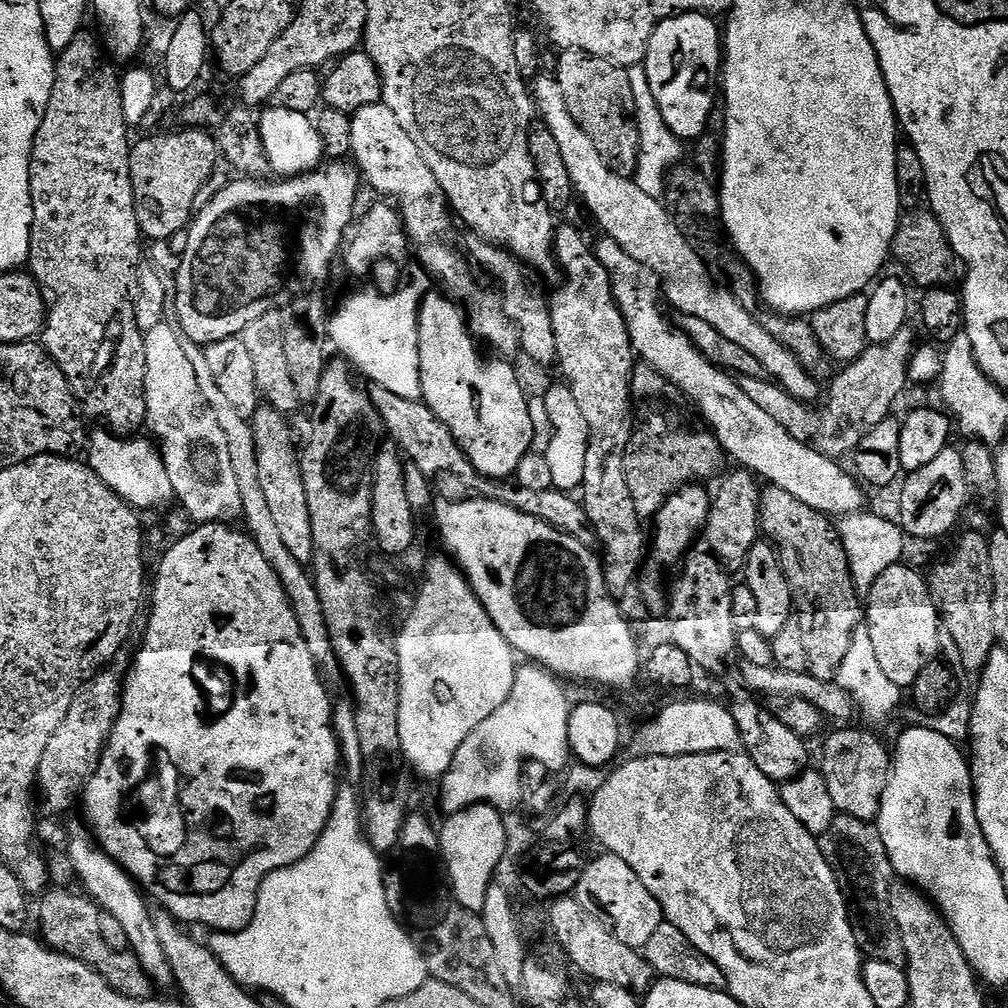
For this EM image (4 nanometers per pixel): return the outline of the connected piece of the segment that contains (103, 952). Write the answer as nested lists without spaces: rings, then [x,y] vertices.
[[[48,890],[39,897],[40,900],[40,932],[45,944],[56,952],[65,952],[70,958],[78,958],[78,962],[86,962],[86,966],[96,969],[118,994],[126,994],[126,998],[149,999],[153,995],[154,985],[142,970],[142,964],[130,950],[119,952],[106,942],[102,942],[98,930],[98,918],[101,908],[91,896],[83,891]]]

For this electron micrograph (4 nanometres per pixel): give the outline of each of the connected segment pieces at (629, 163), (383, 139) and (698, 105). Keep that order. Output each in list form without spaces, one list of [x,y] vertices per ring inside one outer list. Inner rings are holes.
[[[577,48],[561,51],[559,55],[560,61],[556,64],[554,75],[558,86],[562,86],[562,98],[566,98],[566,110],[570,110],[574,122],[578,122],[578,126],[582,126],[582,130],[586,130],[590,142],[594,142],[594,150],[602,152],[602,162],[606,162],[606,166],[610,166],[612,171],[617,172],[619,176],[631,177],[636,170],[636,158],[632,153],[635,153],[636,146],[640,143],[640,135],[636,129],[633,113],[630,111],[632,91],[630,90],[628,69],[619,68],[617,64],[611,64],[609,60],[591,56],[589,52],[579,52]],[[604,140],[624,140],[624,148],[628,151],[628,156],[623,156],[620,152],[605,150]]]
[[[383,102],[362,106],[357,112],[351,113],[351,117],[350,156],[363,183],[367,187],[369,184],[380,195],[377,197],[387,198],[398,209],[400,219],[404,221],[404,230],[414,252],[416,248],[421,266],[441,284],[437,285],[447,295],[463,307],[468,318],[469,332],[477,341],[484,343],[485,340],[496,351],[493,353],[504,358],[515,357],[520,352],[520,339],[516,328],[506,318],[499,291],[491,287],[483,288],[476,281],[477,273],[466,259],[465,253],[461,249],[459,252],[452,245],[452,240],[448,237],[448,231],[454,225],[450,205],[442,186],[438,186],[438,178],[434,178],[434,170],[426,166],[422,154],[418,154],[418,146],[414,146],[410,139],[410,134],[406,134],[406,130],[398,126],[398,118],[394,118],[394,113]]]
[[[681,12],[663,20],[654,30],[642,67],[662,110],[666,126],[681,142],[695,142],[704,133],[710,110],[718,103],[718,81],[722,76],[722,32],[711,15]]]

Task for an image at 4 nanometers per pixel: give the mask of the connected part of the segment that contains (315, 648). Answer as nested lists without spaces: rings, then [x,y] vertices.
[[[183,335],[180,337],[180,342],[183,352],[186,353],[186,358],[190,358],[190,366],[194,366],[198,386],[202,390],[214,418],[218,420],[218,430],[222,430],[222,434],[225,435],[226,446],[230,450],[230,463],[234,465],[234,478],[238,480],[238,494],[242,498],[243,527],[258,546],[258,550],[262,550],[262,558],[266,558],[266,562],[270,562],[274,574],[278,574],[288,595],[290,606],[294,610],[294,618],[298,618],[298,626],[302,626],[302,638],[306,638],[310,658],[314,658],[314,666],[318,670],[321,680],[329,685],[341,683],[344,680],[344,672],[340,669],[338,654],[334,654],[334,644],[330,642],[330,630],[326,630],[326,614],[322,614],[322,598],[318,598],[316,581],[313,580],[311,571],[305,565],[300,564],[298,558],[294,558],[294,554],[290,554],[290,550],[286,550],[286,545],[282,542],[282,537],[270,511],[270,505],[266,502],[266,497],[262,495],[262,481],[258,479],[256,439],[252,433],[252,425],[245,416],[238,414],[238,410],[234,410],[234,405],[218,390],[218,385],[210,375],[210,366],[206,363],[203,347]]]

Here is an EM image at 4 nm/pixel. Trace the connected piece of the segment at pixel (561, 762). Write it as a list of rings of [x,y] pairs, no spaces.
[[[539,666],[528,667],[532,668],[517,667],[510,698],[458,746],[450,770],[440,777],[440,804],[445,813],[460,812],[471,804],[483,802],[494,805],[499,812],[511,814],[521,803],[521,793],[517,789],[521,787],[520,763],[523,760],[537,760],[552,772],[567,766],[573,705],[568,705],[568,696],[560,685],[563,683],[553,673]]]

